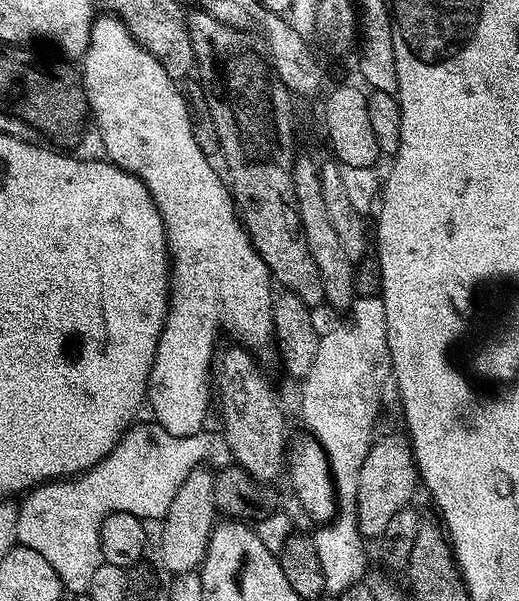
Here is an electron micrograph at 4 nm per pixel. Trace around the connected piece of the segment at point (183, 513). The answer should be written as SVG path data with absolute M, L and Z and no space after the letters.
M197 467L178 487L170 511L162 518L164 530L160 533L160 565L165 574L191 573L201 568L208 553L208 541L212 539L212 530L218 521L218 510L214 499L215 476L213 470Z

